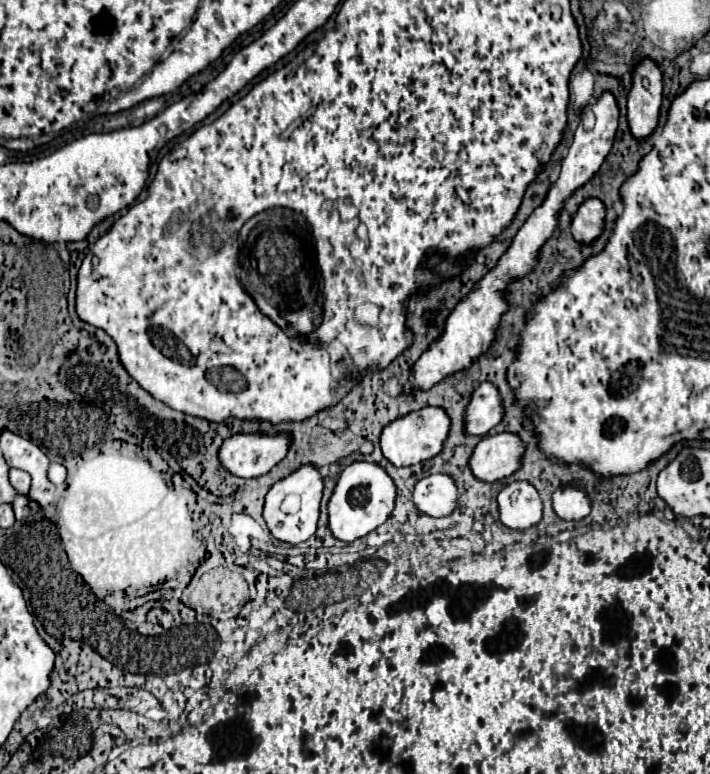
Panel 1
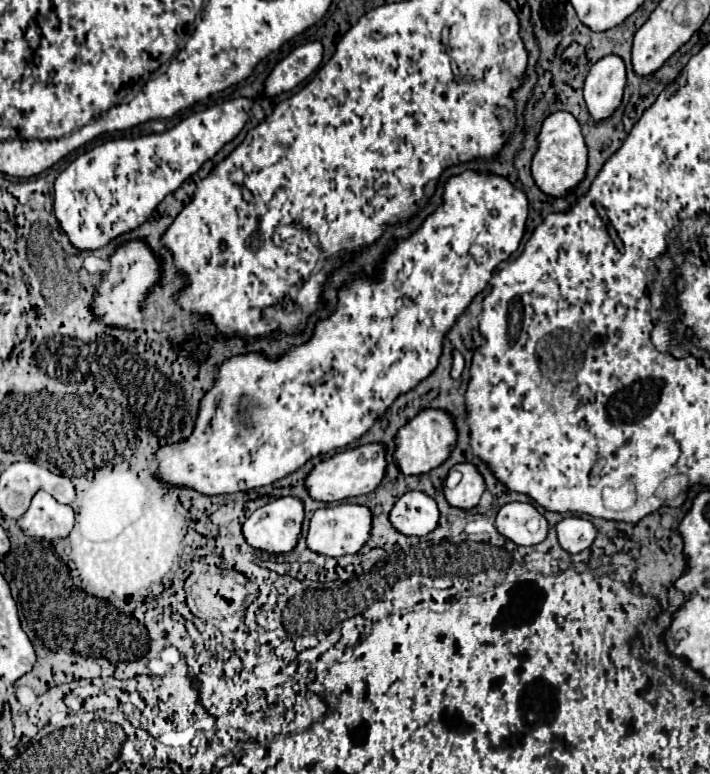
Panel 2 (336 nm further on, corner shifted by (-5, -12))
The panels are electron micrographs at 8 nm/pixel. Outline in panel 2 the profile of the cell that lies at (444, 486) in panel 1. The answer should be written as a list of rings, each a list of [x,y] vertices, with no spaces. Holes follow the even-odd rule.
[[[406,492],[392,508],[392,526],[406,536],[426,536],[438,526],[438,506],[424,492]]]

